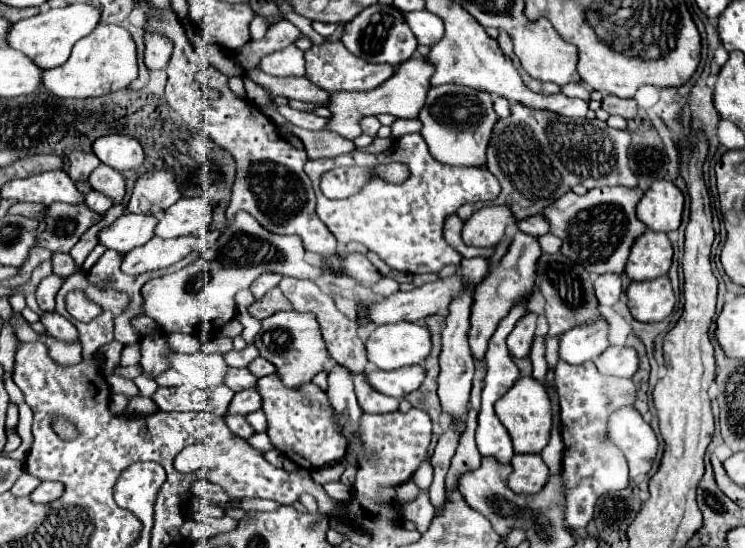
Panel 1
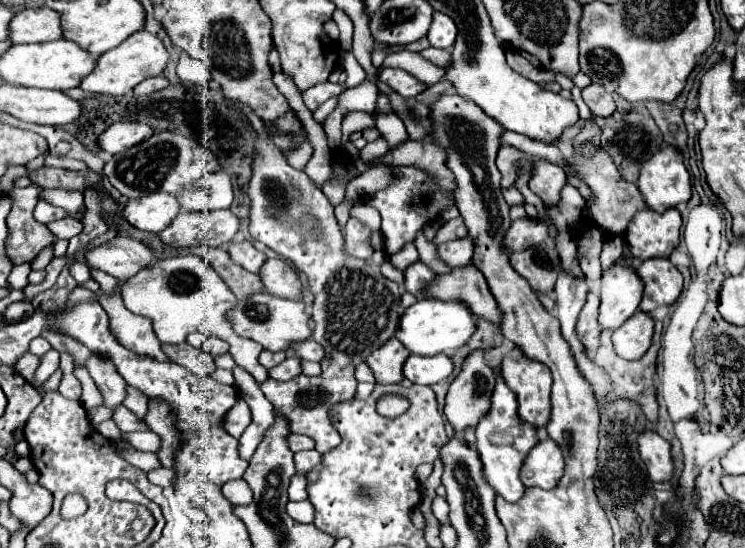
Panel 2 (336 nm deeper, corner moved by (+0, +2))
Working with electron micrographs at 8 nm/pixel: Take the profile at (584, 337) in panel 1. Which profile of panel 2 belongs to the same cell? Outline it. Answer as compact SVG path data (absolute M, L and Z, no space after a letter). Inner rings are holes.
M612 266L602 276L600 294L600 316L598 324L602 330L620 328L636 310L642 300L642 280L630 266Z

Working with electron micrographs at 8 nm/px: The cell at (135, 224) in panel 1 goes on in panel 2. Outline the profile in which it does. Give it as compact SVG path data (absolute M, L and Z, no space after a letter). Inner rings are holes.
M156 192L156 196L128 200L128 204L124 206L126 222L134 228L140 228L142 232L152 232L152 234L162 232L178 212L180 206L176 196L160 192Z

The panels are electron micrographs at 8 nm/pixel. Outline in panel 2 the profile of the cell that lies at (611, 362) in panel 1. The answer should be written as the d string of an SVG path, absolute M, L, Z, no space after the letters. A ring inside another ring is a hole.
M634 314L632 320L626 320L614 334L612 344L620 358L624 360L640 360L652 344L654 322L648 314Z

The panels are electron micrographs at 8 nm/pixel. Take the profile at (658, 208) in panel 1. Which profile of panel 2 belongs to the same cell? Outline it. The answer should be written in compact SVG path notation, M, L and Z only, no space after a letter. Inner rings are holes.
M664 146L640 168L638 188L654 212L666 212L690 200L690 174L684 166L682 154L676 148Z

